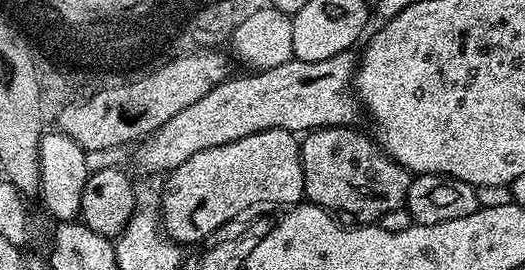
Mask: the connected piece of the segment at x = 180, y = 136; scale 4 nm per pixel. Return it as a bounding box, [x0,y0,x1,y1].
[135,51,362,173]

